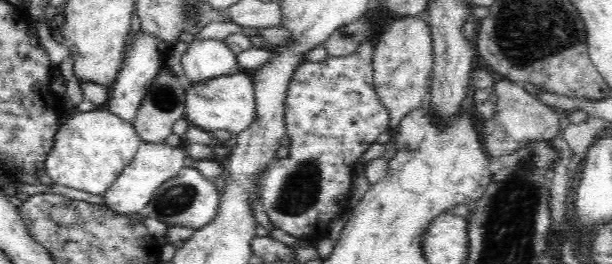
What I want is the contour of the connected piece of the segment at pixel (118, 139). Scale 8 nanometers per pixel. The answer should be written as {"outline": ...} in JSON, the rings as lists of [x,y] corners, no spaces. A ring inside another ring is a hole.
{"outline":[[[105,107],[74,113],[67,117],[64,126],[56,134],[55,146],[47,156],[45,171],[52,180],[51,184],[58,183],[103,196],[143,144],[132,123],[112,114]]]}

